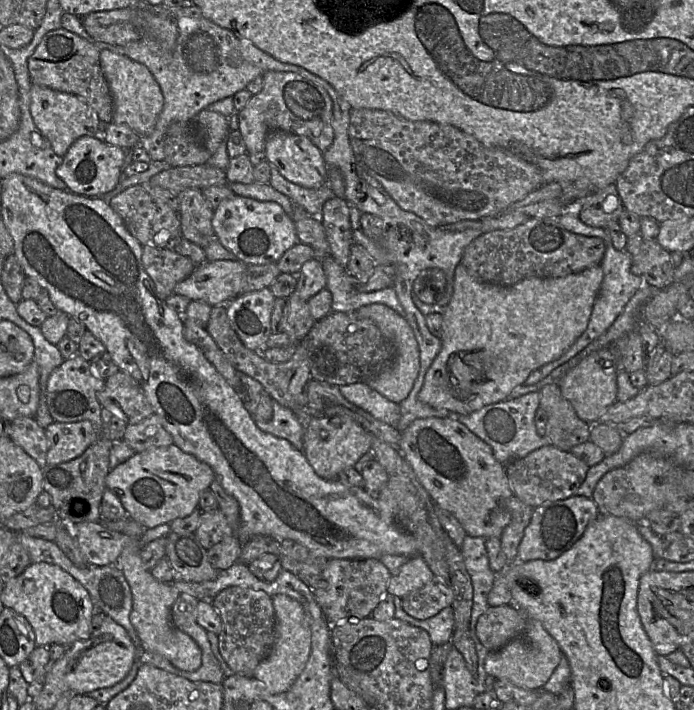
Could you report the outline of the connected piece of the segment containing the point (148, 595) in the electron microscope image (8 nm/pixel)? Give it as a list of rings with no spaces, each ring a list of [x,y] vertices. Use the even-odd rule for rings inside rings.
[[[125,535],[125,546],[117,565],[130,585],[133,604],[130,621],[139,637],[141,649],[165,657],[176,668],[183,671],[196,671],[202,662],[202,652],[198,644],[186,633],[177,629],[171,621],[171,608],[179,597],[179,591],[171,584],[156,580],[146,569],[140,553],[140,539]]]

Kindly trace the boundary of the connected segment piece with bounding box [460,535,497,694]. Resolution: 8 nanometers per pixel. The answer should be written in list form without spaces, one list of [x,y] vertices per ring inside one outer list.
[[[466,535],[460,549],[473,587],[469,635],[474,643],[478,660],[477,675],[475,676],[478,694],[486,692],[485,680],[487,673],[485,672],[484,663],[489,651],[477,638],[475,627],[478,618],[489,609],[487,596],[497,575],[489,566],[489,559],[485,548],[486,540],[484,537],[470,537]]]

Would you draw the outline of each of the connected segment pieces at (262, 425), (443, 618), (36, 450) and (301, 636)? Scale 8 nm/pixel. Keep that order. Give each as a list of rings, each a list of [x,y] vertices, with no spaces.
[[[273,399],[273,417],[269,421],[263,421],[251,412],[249,401],[244,401],[244,404],[260,430],[288,440],[296,449],[302,451],[305,428],[294,411]]]
[[[394,597],[395,614],[394,618],[402,620],[412,626],[425,630],[434,646],[451,643],[454,632],[454,618],[451,607],[446,607],[435,616],[418,620],[408,615],[402,608],[401,599]]]
[[[19,417],[11,421],[10,438],[32,457],[42,469],[47,465],[48,442],[45,429],[34,417]]]
[[[277,594],[272,597],[275,610],[275,642],[271,653],[255,669],[253,678],[263,682],[272,694],[287,691],[306,666],[311,652],[311,631],[302,605],[295,599]]]

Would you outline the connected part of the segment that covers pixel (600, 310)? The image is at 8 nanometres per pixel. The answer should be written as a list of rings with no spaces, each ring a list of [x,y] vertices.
[[[569,214],[569,221],[575,223],[580,229],[579,234],[586,235],[588,237],[598,237],[604,240],[606,250],[603,259],[603,282],[601,288],[596,297],[592,313],[589,319],[589,323],[585,332],[569,347],[564,354],[558,359],[542,366],[541,368],[533,371],[525,380],[524,385],[535,385],[542,379],[547,377],[555,368],[567,362],[570,358],[587,349],[591,343],[604,334],[619,315],[624,311],[625,306],[630,299],[636,294],[636,292],[644,286],[644,281],[641,276],[636,276],[631,272],[632,255],[624,250],[617,250],[614,248],[609,234],[603,228],[596,228],[588,226],[583,223],[579,217],[575,214]]]

